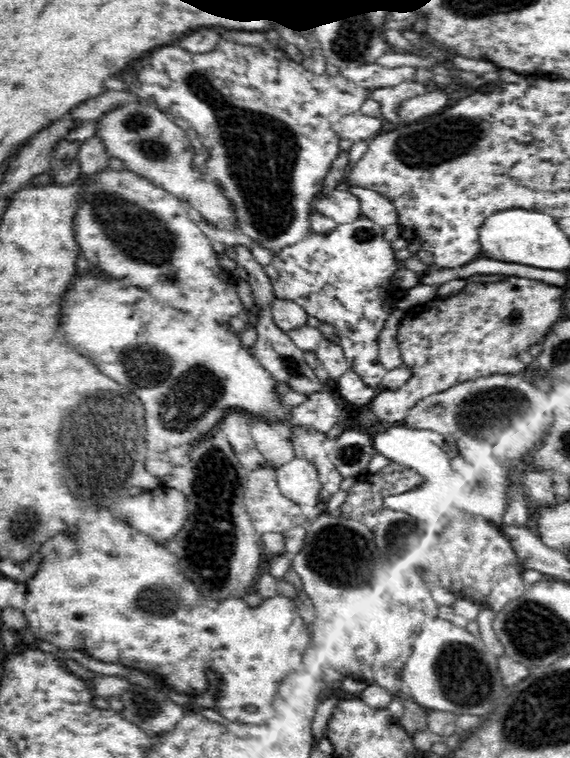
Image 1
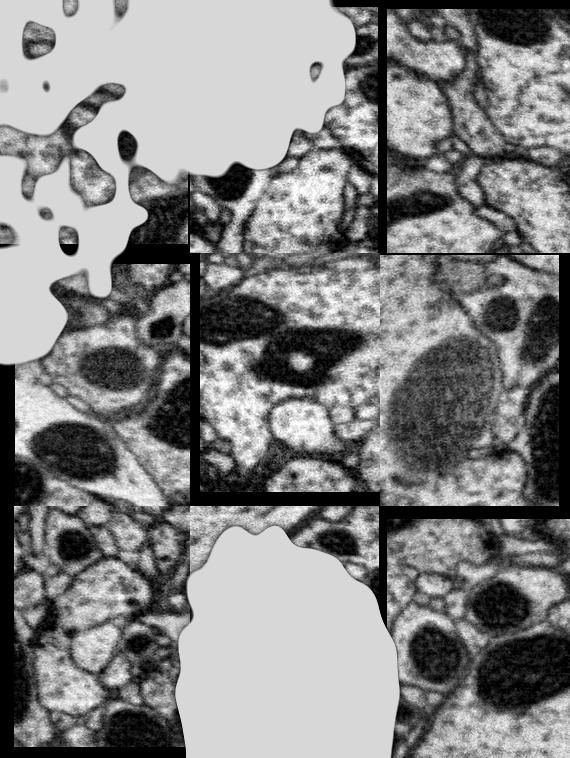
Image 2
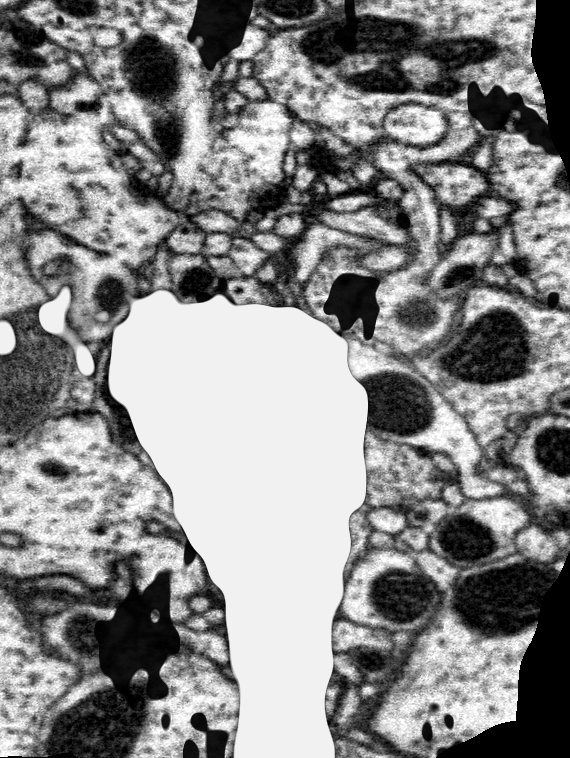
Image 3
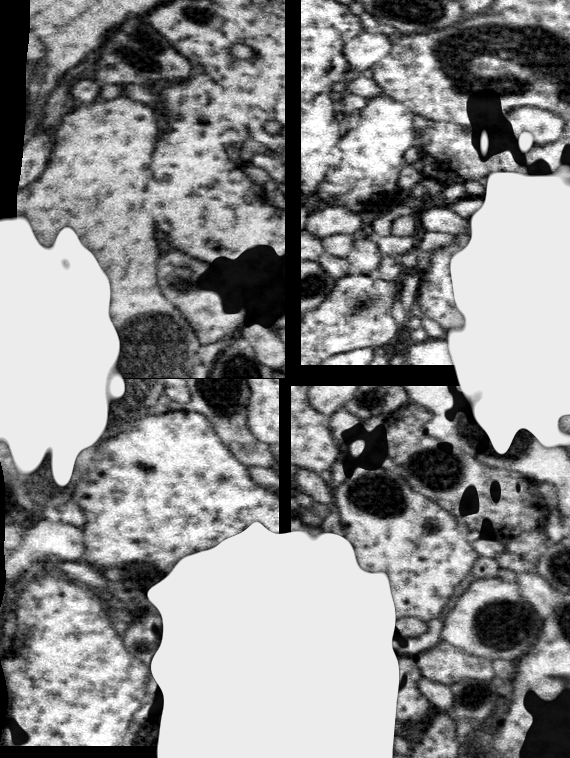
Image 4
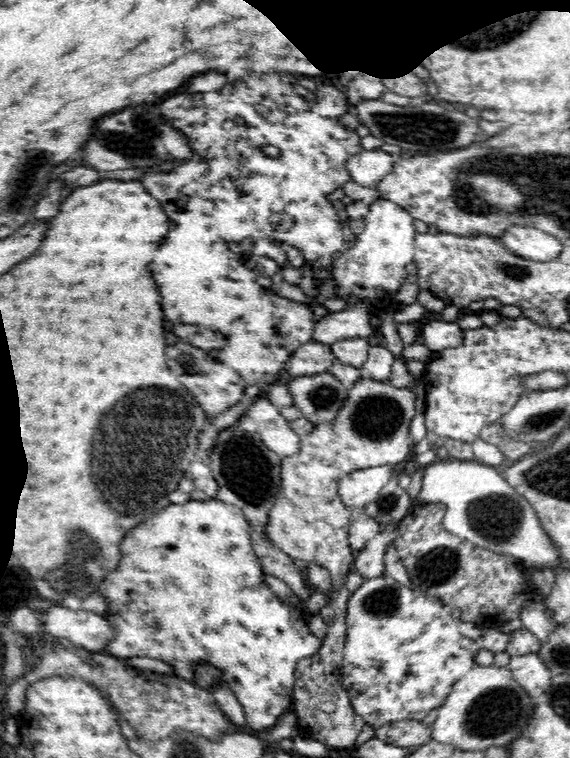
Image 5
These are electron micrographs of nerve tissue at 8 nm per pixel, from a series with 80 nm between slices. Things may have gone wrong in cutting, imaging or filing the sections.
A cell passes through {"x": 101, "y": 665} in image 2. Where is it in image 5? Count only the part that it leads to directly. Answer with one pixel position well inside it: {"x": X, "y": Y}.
{"x": 361, "y": 488}

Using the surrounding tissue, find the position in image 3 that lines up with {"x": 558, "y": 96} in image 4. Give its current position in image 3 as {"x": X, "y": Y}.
{"x": 434, "y": 88}

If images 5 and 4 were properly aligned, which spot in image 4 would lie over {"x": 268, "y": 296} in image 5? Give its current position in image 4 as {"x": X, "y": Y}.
{"x": 263, "y": 203}

